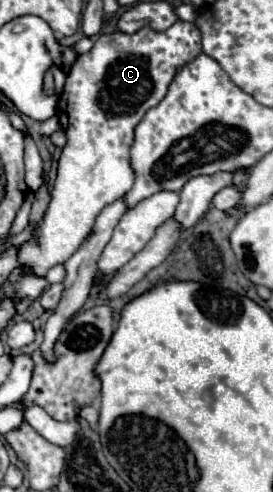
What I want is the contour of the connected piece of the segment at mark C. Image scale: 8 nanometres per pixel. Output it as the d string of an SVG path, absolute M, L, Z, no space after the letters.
M178 20L166 32L144 26L134 34L120 30L102 34L90 52L76 58L58 102L58 120L68 144L58 160L58 178L38 228L40 236L20 248L20 264L44 276L54 264L68 260L92 230L92 220L100 210L132 188L136 178L130 164L134 128L150 108L162 102L178 68L184 68L200 52L198 26Z

